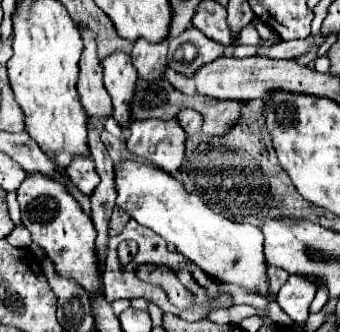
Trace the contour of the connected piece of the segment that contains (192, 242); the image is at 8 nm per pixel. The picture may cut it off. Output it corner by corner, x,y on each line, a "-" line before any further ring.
138,162
116,164
116,204
124,208
136,222
160,234
166,242
174,244
180,254
200,266
208,276
218,282
232,282
250,290
256,296
270,300
268,266
262,254
264,236
252,224
230,222
228,218
212,212
196,194
184,190
182,182
170,174

